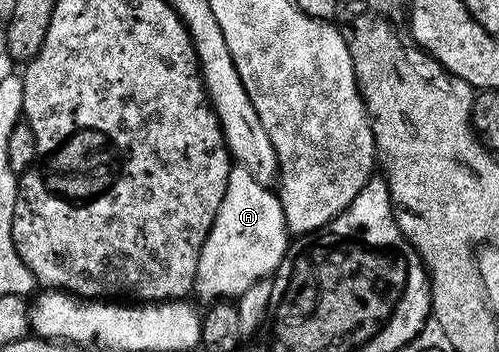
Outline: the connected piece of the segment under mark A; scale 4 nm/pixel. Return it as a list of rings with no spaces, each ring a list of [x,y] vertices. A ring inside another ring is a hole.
[[[242,167],[232,168],[229,183],[225,187],[225,199],[221,199],[217,219],[213,219],[213,227],[197,259],[194,292],[200,293],[207,303],[220,299],[237,299],[242,293],[249,291],[249,287],[253,287],[255,281],[274,274],[287,253],[288,244],[289,230],[278,196],[268,186],[257,183],[257,179],[249,175],[249,171],[245,171]]]

